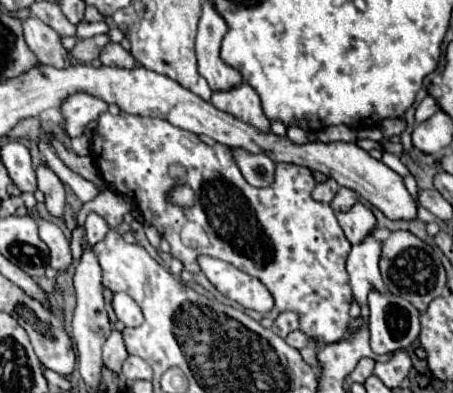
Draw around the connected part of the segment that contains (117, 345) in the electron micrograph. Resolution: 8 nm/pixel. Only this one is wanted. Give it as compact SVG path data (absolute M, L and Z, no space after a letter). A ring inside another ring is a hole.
M113 330L103 346L103 366L121 376L121 364L127 358L127 350L121 338L121 332Z

